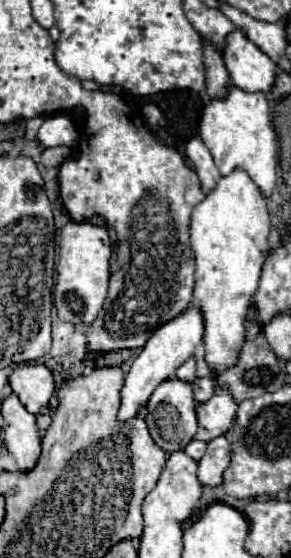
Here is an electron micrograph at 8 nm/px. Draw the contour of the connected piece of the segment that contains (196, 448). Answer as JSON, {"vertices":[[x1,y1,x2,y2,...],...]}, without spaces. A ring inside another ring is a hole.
{"vertices":[[192,440,186,448,184,448,184,452,190,456,190,458,194,458,194,460,200,460,202,456,204,456,204,452,206,452,206,442,200,442,200,440]]}

